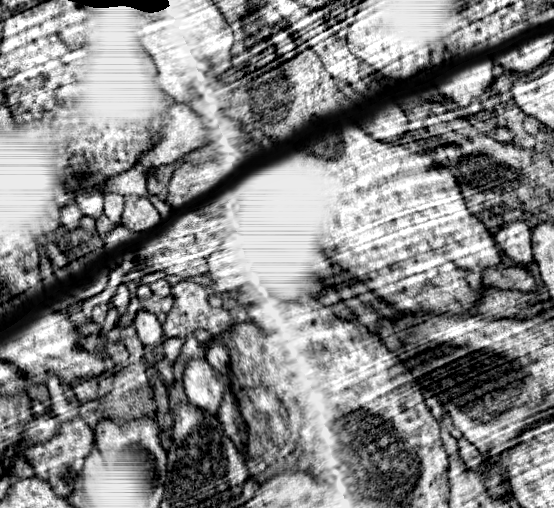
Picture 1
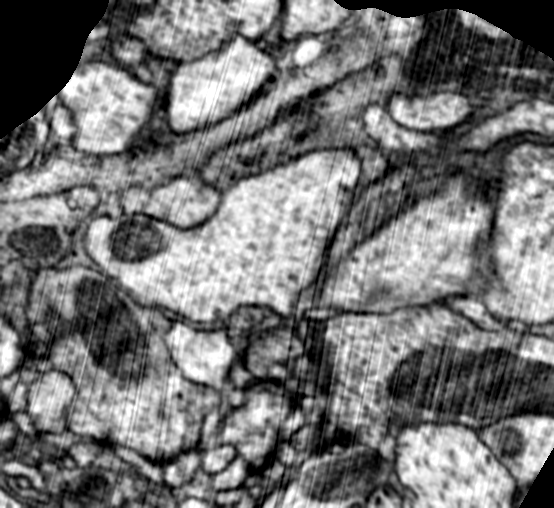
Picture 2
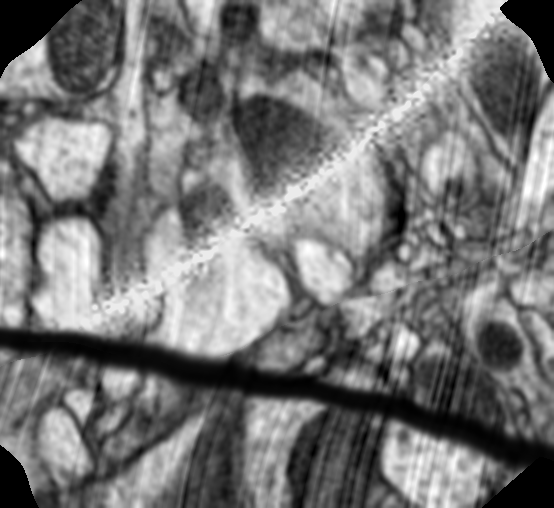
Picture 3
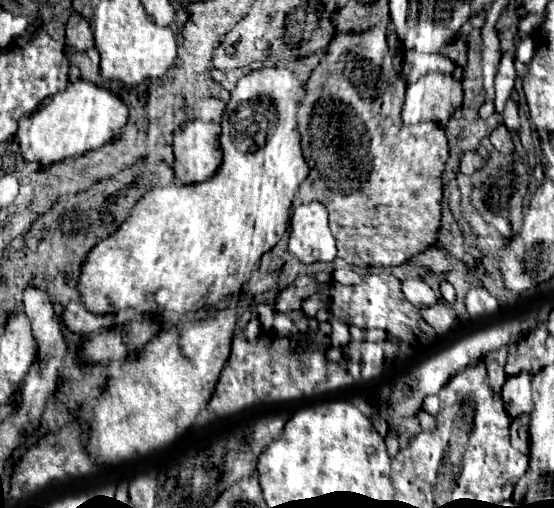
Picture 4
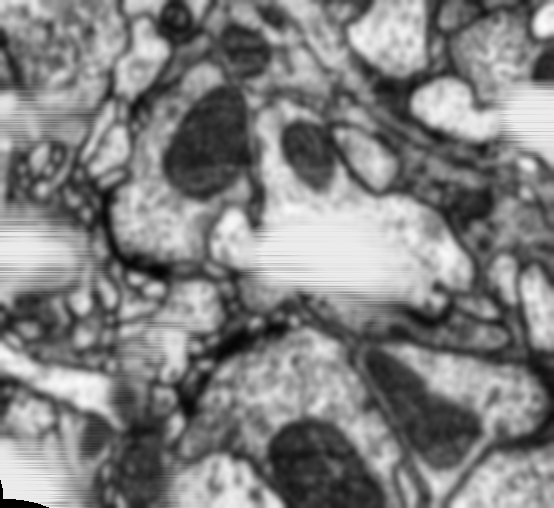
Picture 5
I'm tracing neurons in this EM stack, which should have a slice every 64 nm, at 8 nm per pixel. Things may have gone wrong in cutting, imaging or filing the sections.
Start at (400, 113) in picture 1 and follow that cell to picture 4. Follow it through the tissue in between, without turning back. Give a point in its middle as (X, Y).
(198, 148)

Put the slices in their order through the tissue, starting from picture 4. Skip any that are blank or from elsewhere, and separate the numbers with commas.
4, 2, 5, 3, 1

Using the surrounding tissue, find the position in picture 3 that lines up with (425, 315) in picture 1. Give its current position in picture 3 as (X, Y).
(190, 412)

